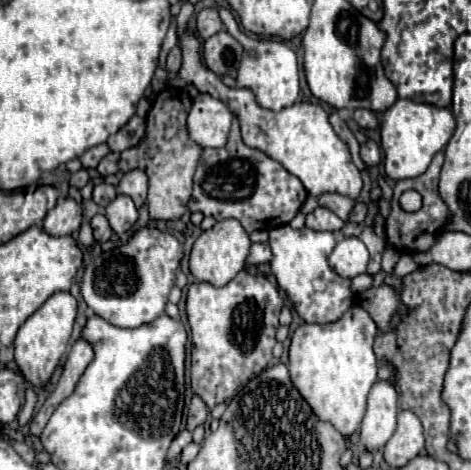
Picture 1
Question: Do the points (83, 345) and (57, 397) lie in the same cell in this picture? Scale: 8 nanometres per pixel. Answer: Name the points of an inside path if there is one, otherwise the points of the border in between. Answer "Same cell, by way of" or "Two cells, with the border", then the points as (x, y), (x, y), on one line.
Same cell, by way of (69, 371)

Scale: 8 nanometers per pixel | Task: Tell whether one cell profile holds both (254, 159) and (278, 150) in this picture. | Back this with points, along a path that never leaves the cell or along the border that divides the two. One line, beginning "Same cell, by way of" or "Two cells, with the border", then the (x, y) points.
Two cells, with the border (243, 140), (249, 148), (261, 150), (261, 152), (268, 154), (269, 158), (276, 160), (285, 170), (299, 178), (308, 196)

